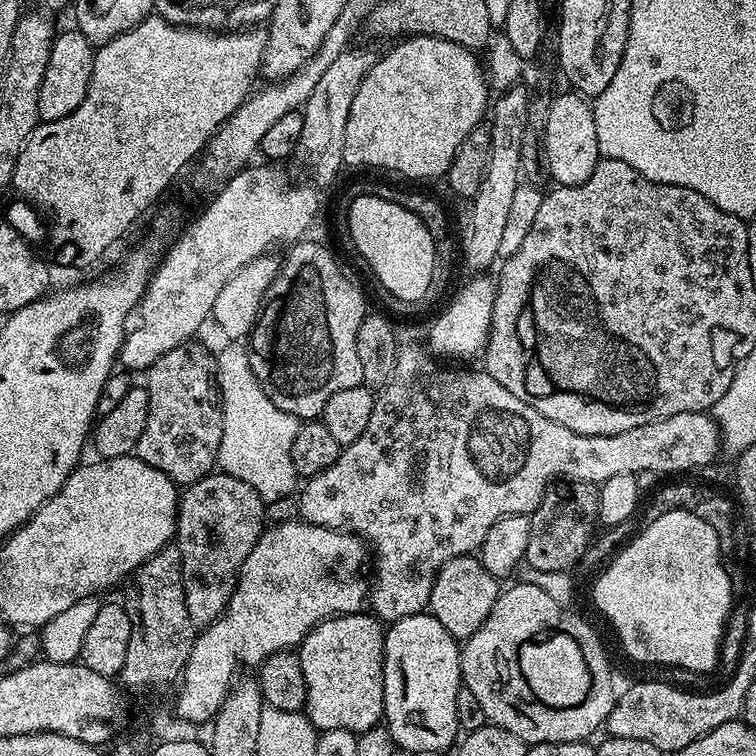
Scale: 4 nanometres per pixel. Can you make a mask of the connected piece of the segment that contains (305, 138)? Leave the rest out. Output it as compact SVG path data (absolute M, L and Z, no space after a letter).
M347 47L327 67L322 78L318 78L313 93L304 103L298 160L308 167L309 174L313 176L311 179L317 185L334 183L340 168L345 167L346 122L350 118L350 105L354 102L354 94L358 94L358 86L362 86L362 78L366 78L377 59L377 53L372 53L368 48Z

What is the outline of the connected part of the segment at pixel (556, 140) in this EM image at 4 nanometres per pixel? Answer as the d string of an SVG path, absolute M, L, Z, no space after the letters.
M567 90L561 96L558 94L552 96L552 105L548 108L548 117L544 123L542 133L542 164L550 175L556 179L555 183L561 188L566 186L578 186L594 174L594 166L598 166L601 154L598 150L598 130L594 130L594 114L592 113L592 104L585 97L577 94L575 91Z

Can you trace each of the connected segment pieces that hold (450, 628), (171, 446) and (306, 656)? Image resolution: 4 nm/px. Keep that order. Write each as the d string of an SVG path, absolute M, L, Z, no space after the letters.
M469 554L450 558L442 570L434 578L434 586L430 590L427 611L438 622L442 622L444 629L458 642L469 640L486 622L490 610L494 610L494 602L500 596L502 584L497 577L486 570L486 566L480 561L479 555Z
M189 342L182 346L174 346L158 362L146 369L146 387L148 390L148 413L146 414L146 430L142 430L142 438L138 438L138 446L134 455L142 462L154 466L154 470L162 470L177 484L187 486L198 482L209 475L217 467L216 455L222 442L224 429L224 411L220 405L220 385L216 382L216 358L197 342Z
M367 611L355 612L349 616L332 616L328 620L322 621L308 631L308 636L298 646L298 655L302 662L302 674L306 674L306 686L308 693L306 694L306 702L304 703L304 712L308 720L320 732L326 730L350 730L357 734L370 730L374 725L381 723L384 718L384 634L386 628L383 623L375 615L369 614Z

